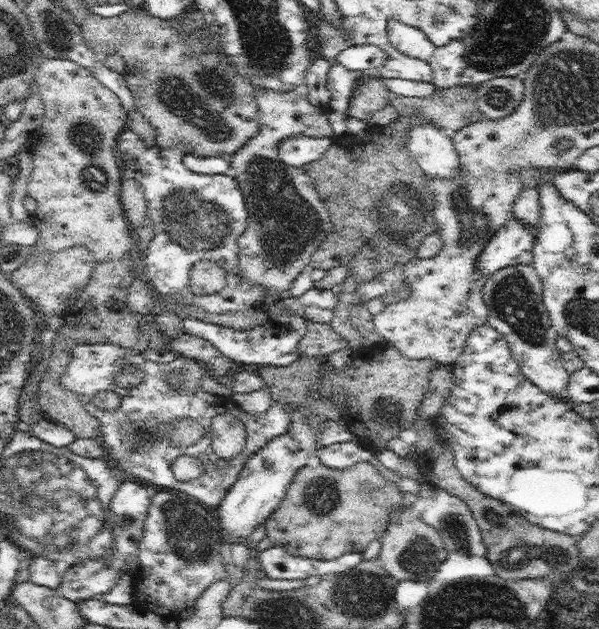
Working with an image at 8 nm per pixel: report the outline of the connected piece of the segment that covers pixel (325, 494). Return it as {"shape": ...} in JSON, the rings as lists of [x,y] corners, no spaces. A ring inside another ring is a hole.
{"shape":[[[368,461],[346,469],[329,468],[323,464],[316,468],[303,465],[295,473],[277,510],[264,522],[266,535],[272,546],[281,546],[287,552],[310,559],[331,560],[347,552],[362,553],[370,542],[386,535],[390,514],[402,504],[403,494],[395,482],[382,476]]]}

